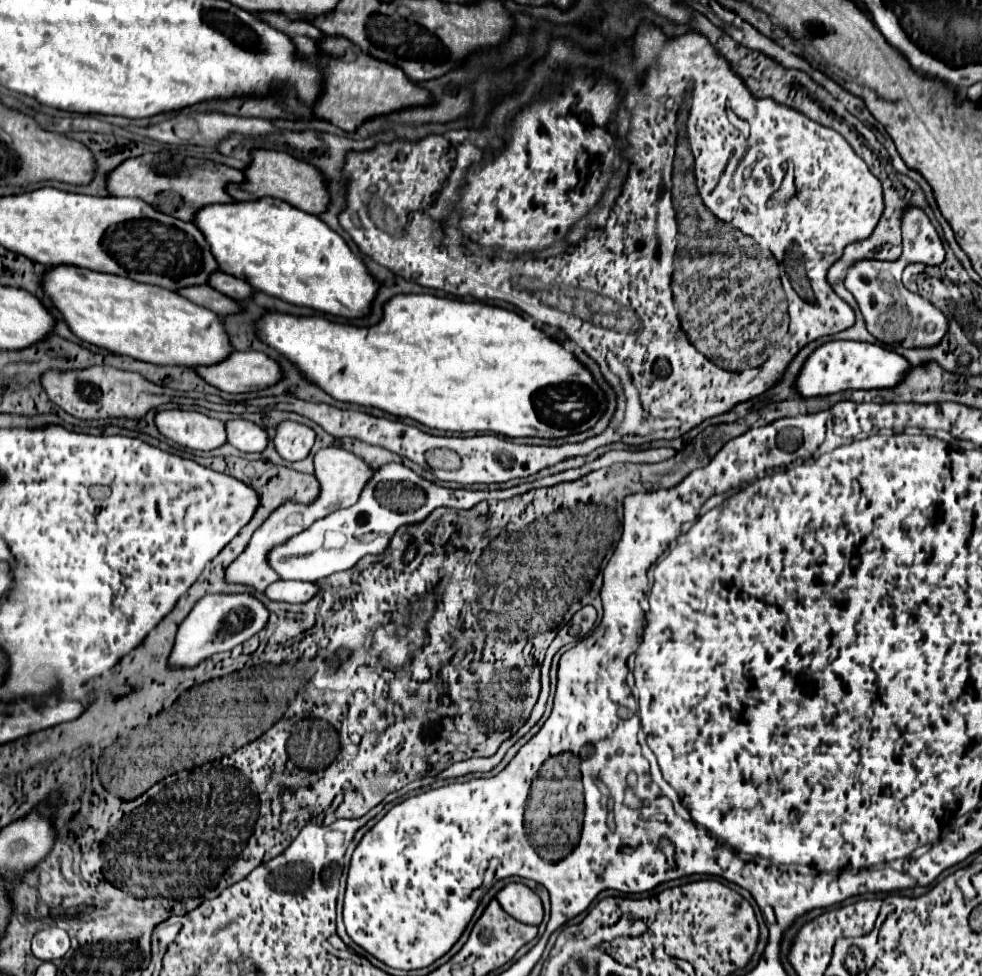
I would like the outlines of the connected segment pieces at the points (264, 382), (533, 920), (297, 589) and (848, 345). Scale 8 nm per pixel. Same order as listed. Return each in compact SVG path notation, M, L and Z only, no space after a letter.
M232 351L224 361L208 367L194 367L194 371L204 377L206 383L226 393L266 389L282 377L278 365L260 351Z
M508 883L504 889L498 891L496 899L502 905L502 909L520 923L540 925L544 917L540 897L522 883Z
M276 581L268 585L264 591L268 599L272 601L286 601L286 603L306 603L316 595L316 585L314 583L304 583L304 581Z
M826 341L808 355L794 381L794 389L800 397L818 397L828 393L838 393L844 389L884 389L898 385L908 365L910 363L902 355L876 343Z

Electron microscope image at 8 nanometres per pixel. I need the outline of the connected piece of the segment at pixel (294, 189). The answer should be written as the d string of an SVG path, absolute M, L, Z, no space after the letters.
M252 149L250 163L244 169L244 181L228 183L226 193L236 201L248 201L256 197L276 197L312 215L322 213L328 205L328 193L324 189L324 177L320 175L320 171L306 161L300 161L284 151L272 151L272 149Z

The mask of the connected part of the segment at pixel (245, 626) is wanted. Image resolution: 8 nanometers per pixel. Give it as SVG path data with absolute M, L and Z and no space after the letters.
M248 593L206 595L194 605L190 615L180 623L176 643L168 657L168 665L180 669L196 667L202 661L210 659L212 655L230 651L236 645L248 641L266 625L266 621L268 621L268 609Z

